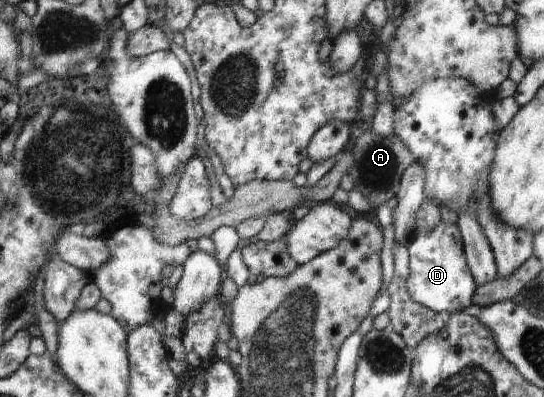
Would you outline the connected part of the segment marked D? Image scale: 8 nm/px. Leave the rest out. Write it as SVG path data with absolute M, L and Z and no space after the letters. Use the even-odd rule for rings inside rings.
M441 220L436 228L414 237L406 247L409 252L407 291L410 298L445 316L466 312L465 308L473 304L477 284L468 266L463 238L457 225Z

